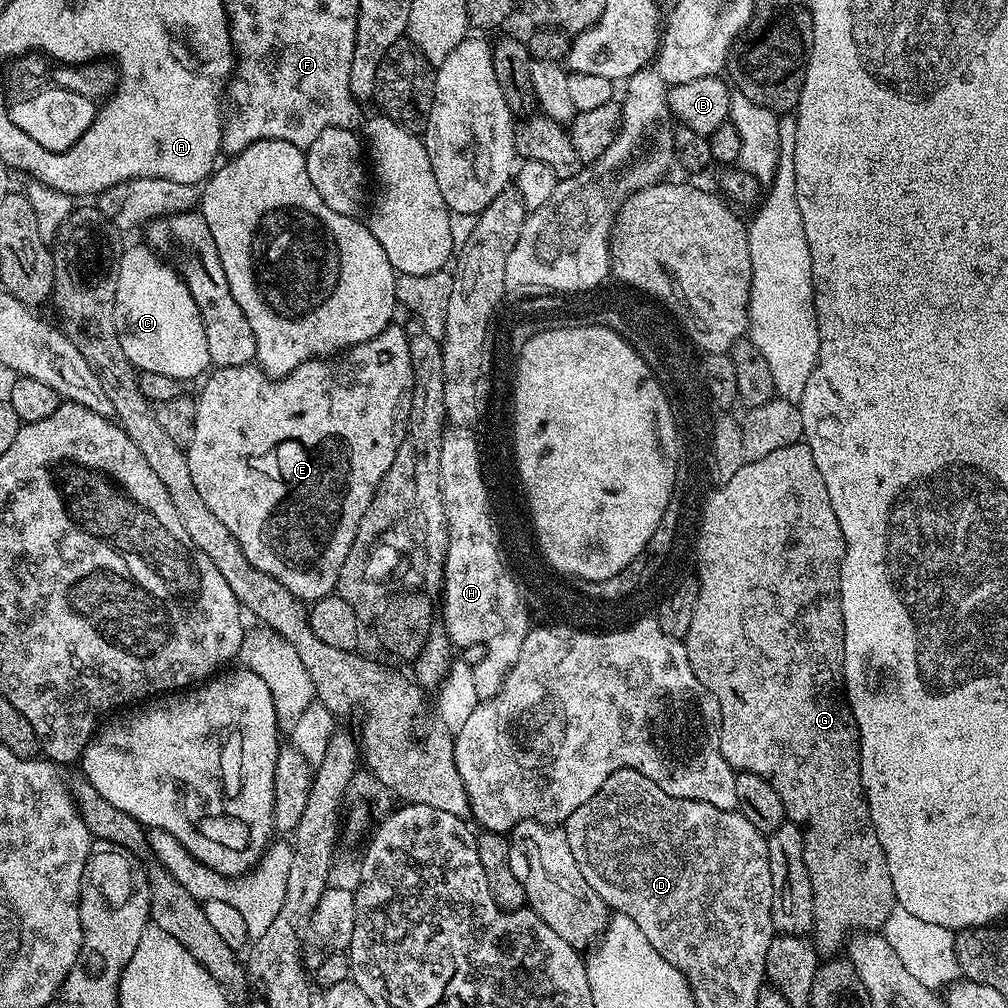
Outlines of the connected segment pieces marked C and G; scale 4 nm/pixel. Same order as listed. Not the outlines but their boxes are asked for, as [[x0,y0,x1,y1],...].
[[114,244,212,382],[682,442,898,958]]

